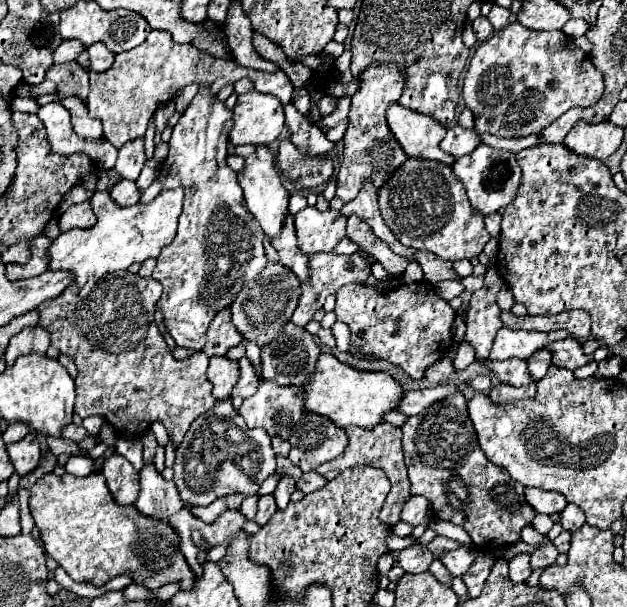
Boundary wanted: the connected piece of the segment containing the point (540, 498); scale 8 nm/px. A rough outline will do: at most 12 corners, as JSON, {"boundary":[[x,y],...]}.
{"boundary":[[526,489],[526,501],[536,513],[560,513],[568,505],[564,495]]}

